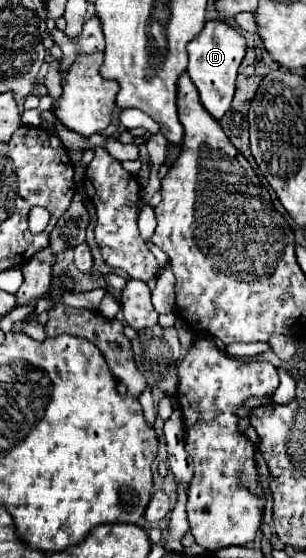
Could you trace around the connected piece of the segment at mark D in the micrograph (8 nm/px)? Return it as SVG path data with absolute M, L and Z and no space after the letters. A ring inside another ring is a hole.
M208 19L202 31L188 45L188 55L190 55L188 75L200 91L202 105L216 119L220 119L230 109L230 103L234 97L236 71L244 59L244 53L246 53L244 35L236 31L232 25L228 25L226 21L216 21L216 19Z

